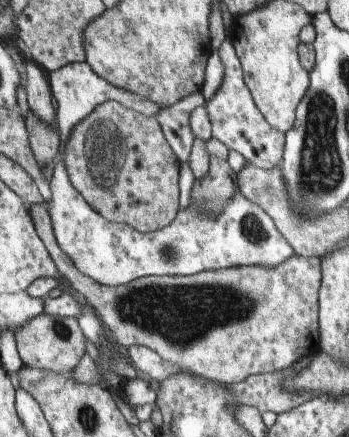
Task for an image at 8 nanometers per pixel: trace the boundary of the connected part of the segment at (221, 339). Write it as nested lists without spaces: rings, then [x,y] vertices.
[[[46,196],[40,204],[30,204],[26,205],[27,213],[32,219],[32,224],[34,225],[34,230],[36,231],[36,236],[40,238],[40,242],[44,245],[44,248],[48,251],[48,256],[54,262],[59,274],[65,279],[70,288],[73,288],[80,294],[84,296],[86,302],[92,306],[92,310],[98,314],[98,318],[102,320],[102,324],[108,328],[110,334],[114,336],[114,340],[120,347],[127,348],[132,345],[145,346],[148,350],[156,352],[160,358],[163,358],[165,361],[171,362],[178,366],[182,366],[185,370],[188,370],[190,373],[196,373],[202,378],[207,378],[208,380],[215,380],[216,382],[220,381],[225,384],[234,384],[234,382],[242,382],[246,380],[248,376],[252,375],[266,375],[270,372],[276,372],[276,370],[282,370],[290,364],[294,364],[298,358],[302,356],[308,356],[308,354],[313,354],[317,352],[318,345],[318,290],[321,281],[321,274],[319,269],[319,258],[316,257],[302,257],[302,256],[290,256],[286,262],[274,266],[274,268],[264,268],[264,266],[239,266],[239,267],[230,267],[226,269],[210,270],[200,273],[196,273],[188,276],[158,276],[152,275],[149,277],[142,277],[131,280],[124,284],[124,286],[115,286],[107,287],[101,284],[96,284],[94,280],[80,274],[72,260],[58,248],[56,240],[54,240],[54,232],[52,232],[52,224],[50,224],[50,216],[48,216],[48,206],[46,206]]]

